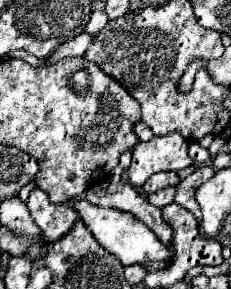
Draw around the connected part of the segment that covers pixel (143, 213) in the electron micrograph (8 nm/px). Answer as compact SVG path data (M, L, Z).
M111 183L107 189L87 189L87 193L81 193L81 197L73 197L71 201L65 201L65 205L73 207L75 201L87 199L89 203L97 205L97 207L113 207L119 211L129 211L133 213L137 219L141 219L147 227L153 229L155 235L159 235L159 239L165 243L171 243L173 239L173 231L171 227L163 221L161 217L161 209L153 207L145 195L141 195L131 183Z

